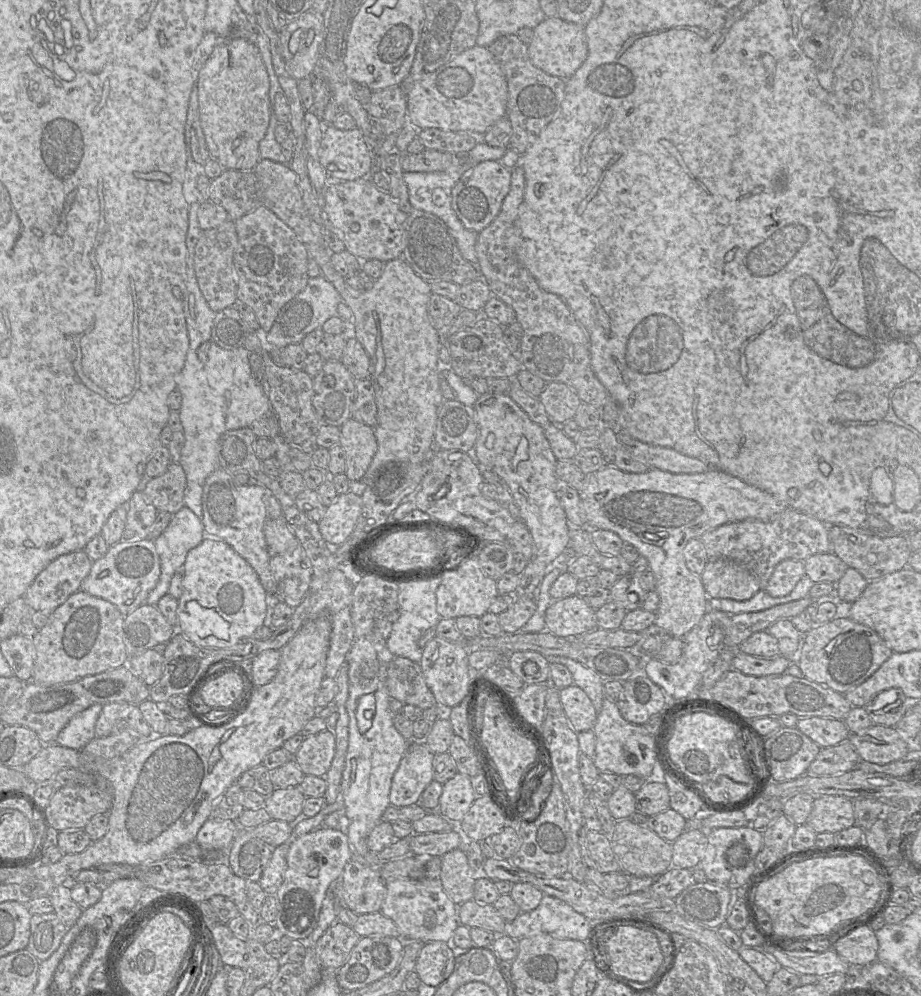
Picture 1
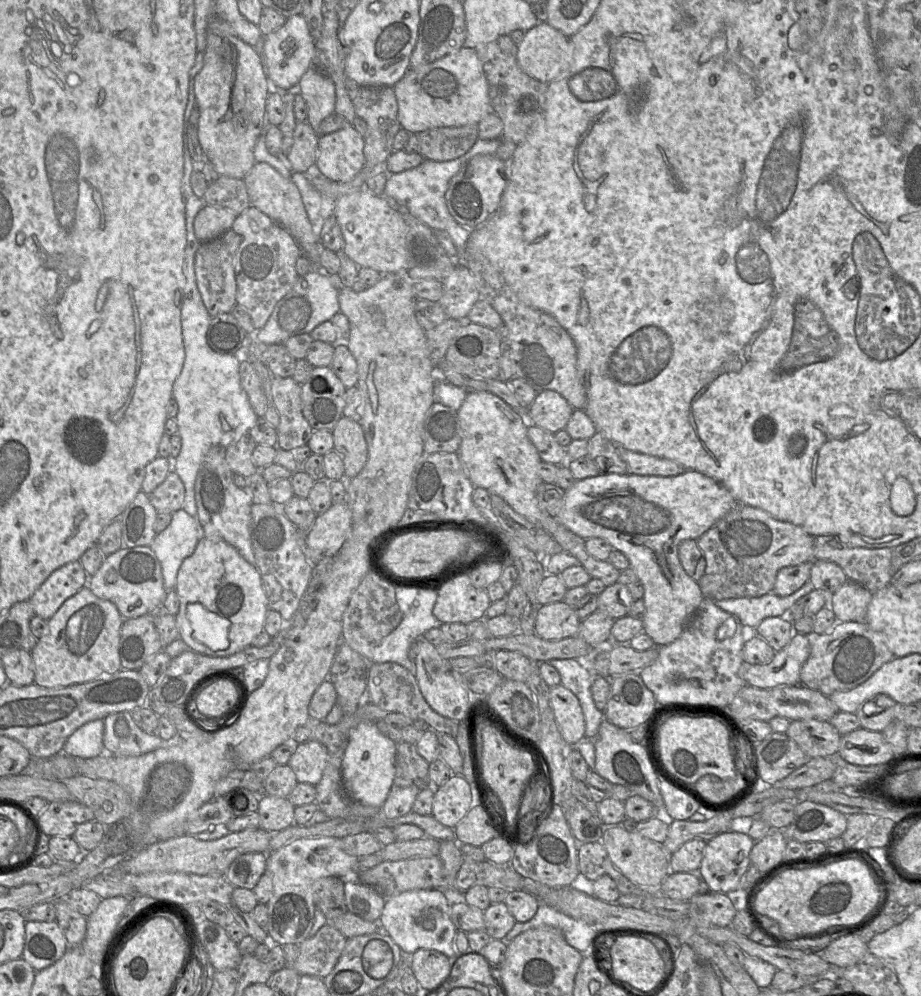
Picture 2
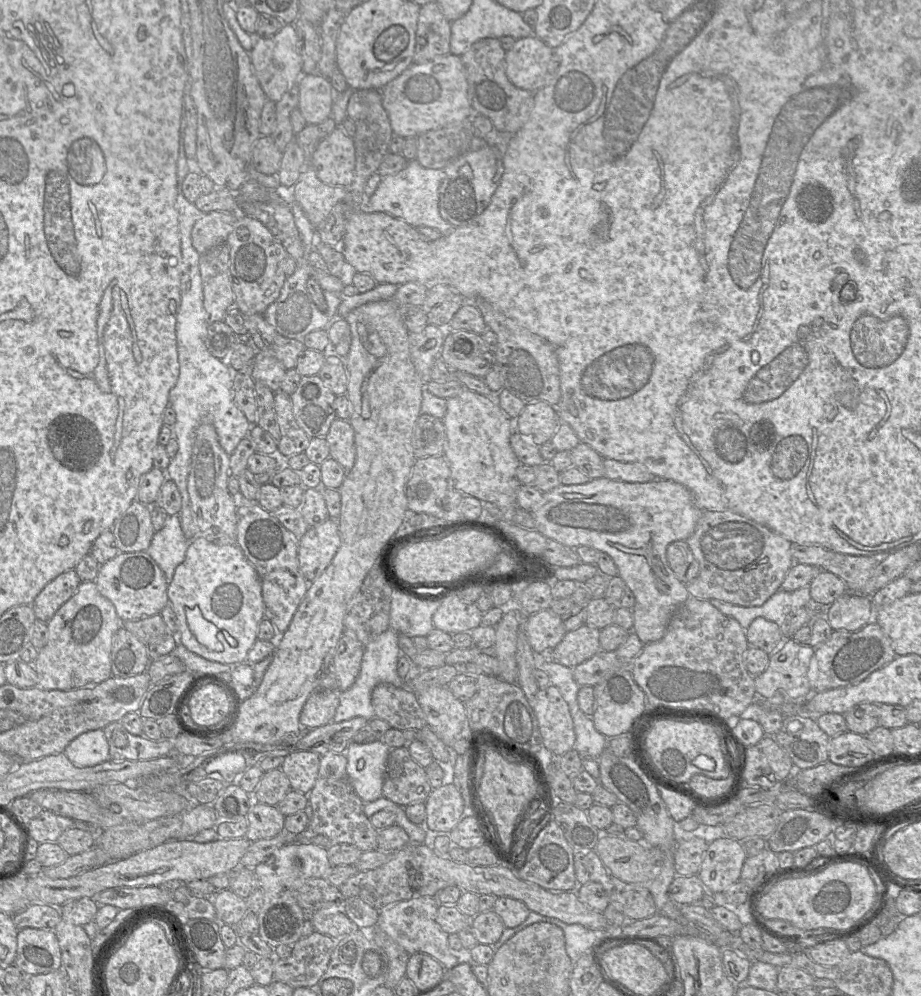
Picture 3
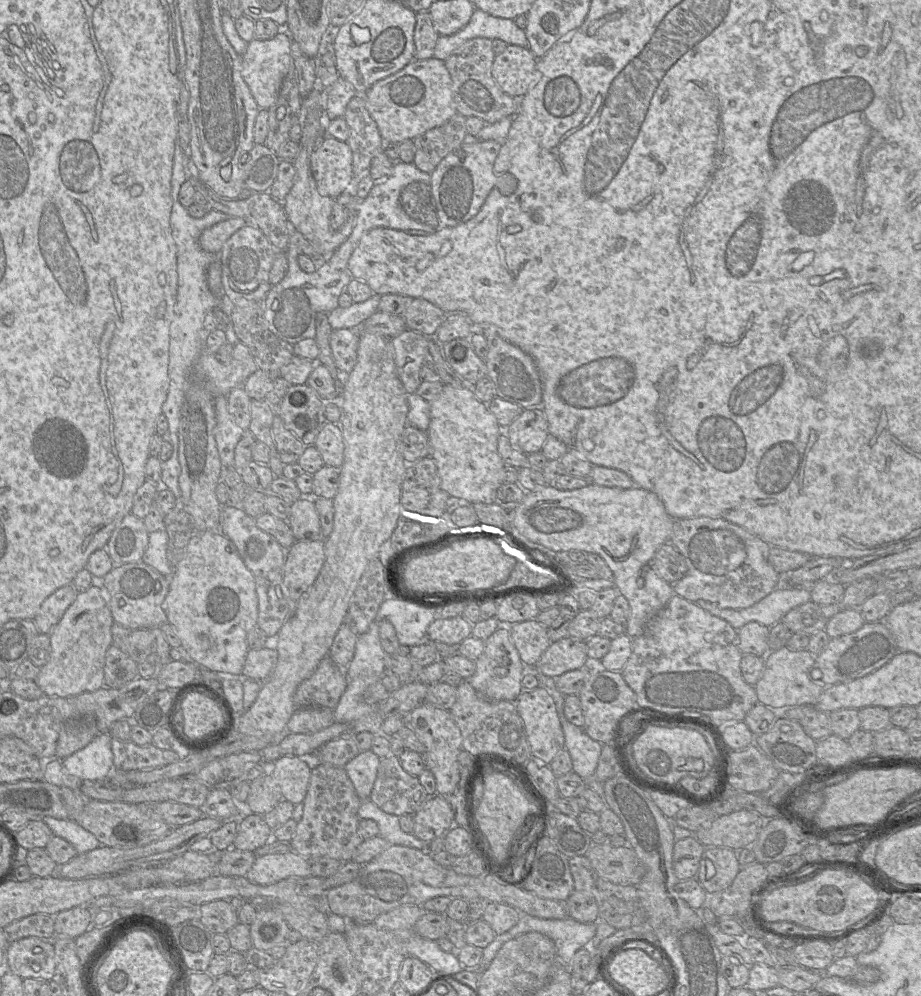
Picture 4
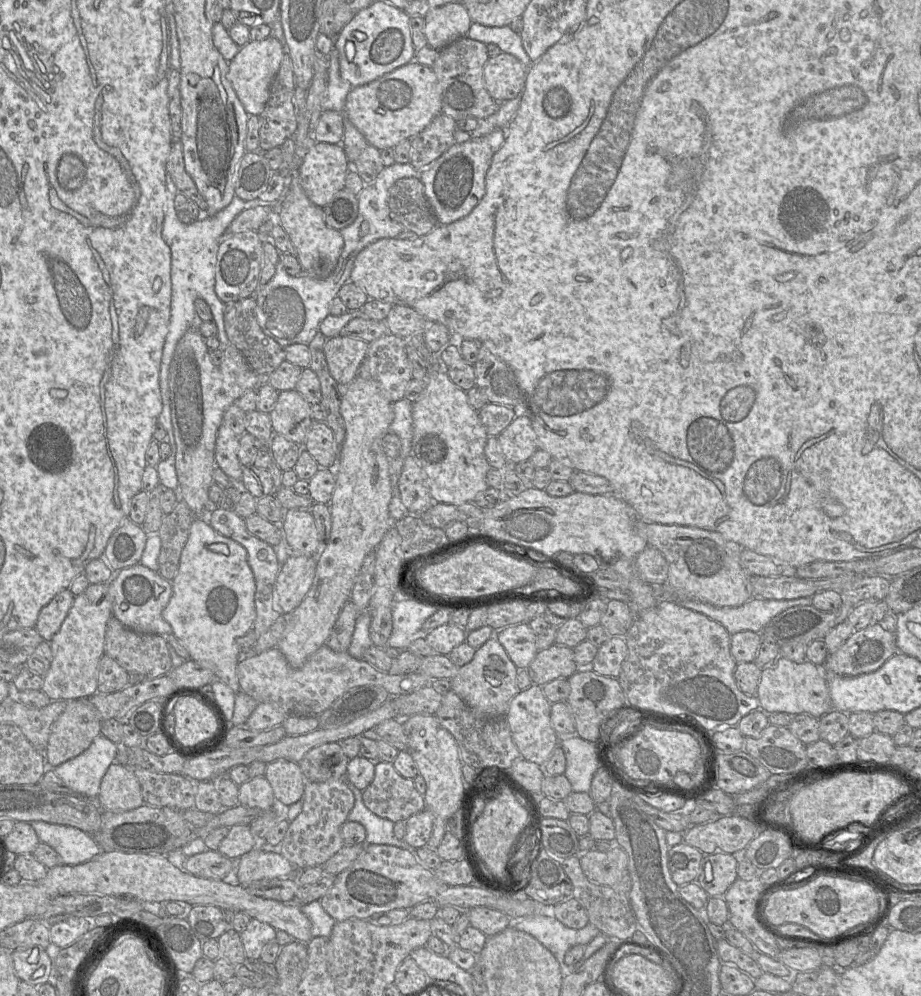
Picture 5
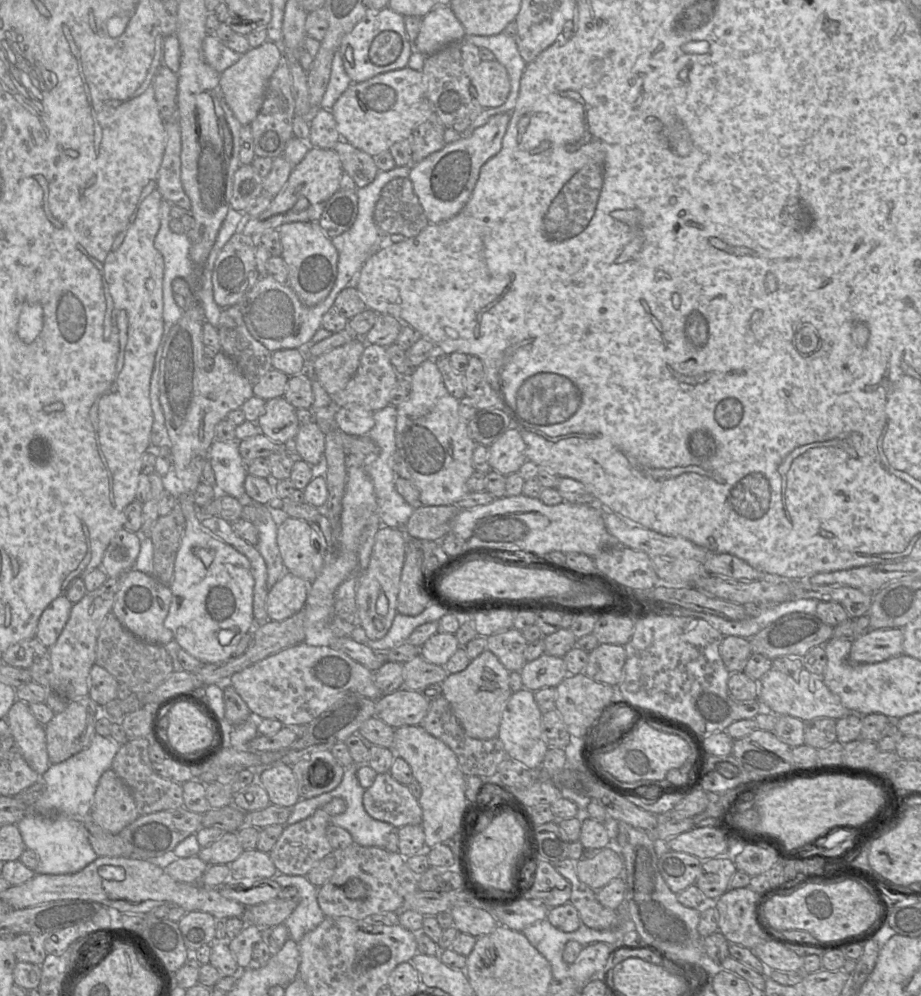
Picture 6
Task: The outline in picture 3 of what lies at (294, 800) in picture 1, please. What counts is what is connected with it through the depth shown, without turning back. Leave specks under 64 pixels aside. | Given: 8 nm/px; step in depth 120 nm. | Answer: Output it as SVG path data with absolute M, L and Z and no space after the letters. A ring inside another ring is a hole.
M253 802L246 815L248 831L245 838L254 842L275 837L284 830L285 817L276 806Z

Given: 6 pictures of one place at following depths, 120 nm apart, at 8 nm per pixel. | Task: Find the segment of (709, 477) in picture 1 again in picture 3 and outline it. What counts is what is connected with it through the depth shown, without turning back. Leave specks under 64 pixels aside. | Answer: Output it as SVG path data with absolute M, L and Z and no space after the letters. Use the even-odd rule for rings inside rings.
M605 477L578 485L560 485L543 494L533 511L536 529L542 535L569 548L588 546L608 554L618 568L618 576L635 596L632 631L646 645L659 641L675 611L690 598L686 584L677 579L670 568L666 551L675 541L686 541L694 532L701 517L691 492L684 485L664 479L643 483L628 483Z

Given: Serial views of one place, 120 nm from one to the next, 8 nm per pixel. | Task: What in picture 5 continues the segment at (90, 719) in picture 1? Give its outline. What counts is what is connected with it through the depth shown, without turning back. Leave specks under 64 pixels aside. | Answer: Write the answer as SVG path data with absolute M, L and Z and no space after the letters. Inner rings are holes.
M99 734L83 753L53 770L73 794L96 800L101 781L119 752L119 745Z

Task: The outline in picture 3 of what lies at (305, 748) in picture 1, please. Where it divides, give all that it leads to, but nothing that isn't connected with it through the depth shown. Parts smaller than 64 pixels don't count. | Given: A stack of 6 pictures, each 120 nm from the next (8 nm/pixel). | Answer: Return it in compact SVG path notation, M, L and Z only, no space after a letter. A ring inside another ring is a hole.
M298 750L284 757L280 769L288 777L292 790L308 795L317 779L320 757L315 752Z

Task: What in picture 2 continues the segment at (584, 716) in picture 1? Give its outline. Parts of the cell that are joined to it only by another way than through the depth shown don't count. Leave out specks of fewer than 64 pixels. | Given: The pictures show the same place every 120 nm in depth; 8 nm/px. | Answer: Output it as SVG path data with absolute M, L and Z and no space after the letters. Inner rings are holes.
M562 684L550 687L550 704L563 739L571 746L585 738L585 718L578 698Z

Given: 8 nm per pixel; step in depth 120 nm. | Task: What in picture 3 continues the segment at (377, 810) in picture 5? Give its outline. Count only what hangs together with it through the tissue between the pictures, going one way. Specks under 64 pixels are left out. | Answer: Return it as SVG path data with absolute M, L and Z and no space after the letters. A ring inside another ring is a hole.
M408 748L391 749L384 776L382 796L395 804L406 807L425 802L432 787L426 770L410 755Z

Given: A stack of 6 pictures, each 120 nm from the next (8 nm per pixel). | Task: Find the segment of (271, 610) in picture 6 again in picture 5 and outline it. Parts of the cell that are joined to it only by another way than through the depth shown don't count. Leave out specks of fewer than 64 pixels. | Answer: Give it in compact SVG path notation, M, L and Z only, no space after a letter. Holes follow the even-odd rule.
M290 555L281 566L275 583L275 610L282 616L292 613L310 590L317 556Z

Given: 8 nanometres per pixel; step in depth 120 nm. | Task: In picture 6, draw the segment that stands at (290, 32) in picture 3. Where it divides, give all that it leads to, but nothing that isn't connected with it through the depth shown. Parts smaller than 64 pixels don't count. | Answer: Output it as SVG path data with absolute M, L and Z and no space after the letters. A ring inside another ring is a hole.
M270 40L258 47L250 48L239 61L220 74L220 87L224 99L241 125L249 125L258 115L265 97L267 83L278 66L281 51Z

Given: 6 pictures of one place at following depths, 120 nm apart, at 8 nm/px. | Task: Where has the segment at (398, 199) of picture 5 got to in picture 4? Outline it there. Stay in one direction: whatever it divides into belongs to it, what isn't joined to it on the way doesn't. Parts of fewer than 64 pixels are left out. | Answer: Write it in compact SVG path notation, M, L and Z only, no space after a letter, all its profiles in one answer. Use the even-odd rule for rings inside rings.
M411 182L400 193L400 204L412 219L439 228L440 221L430 184Z

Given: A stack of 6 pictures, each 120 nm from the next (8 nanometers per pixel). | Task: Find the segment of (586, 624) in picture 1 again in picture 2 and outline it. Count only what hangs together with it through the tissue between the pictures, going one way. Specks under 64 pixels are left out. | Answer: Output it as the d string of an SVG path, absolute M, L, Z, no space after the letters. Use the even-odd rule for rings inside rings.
M565 602L540 606L536 613L534 633L545 640L561 640L576 636L581 620L574 607Z

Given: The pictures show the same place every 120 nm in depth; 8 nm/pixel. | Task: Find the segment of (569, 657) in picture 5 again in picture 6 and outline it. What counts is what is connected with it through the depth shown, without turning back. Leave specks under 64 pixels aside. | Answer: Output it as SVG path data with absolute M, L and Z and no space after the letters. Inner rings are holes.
M543 654L527 662L520 674L523 687L537 691L544 687L557 687L568 676L568 671L563 657Z

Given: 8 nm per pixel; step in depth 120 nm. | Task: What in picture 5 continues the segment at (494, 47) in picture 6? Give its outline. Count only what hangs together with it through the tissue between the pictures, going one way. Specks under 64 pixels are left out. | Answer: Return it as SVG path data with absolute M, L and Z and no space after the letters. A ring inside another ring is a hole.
M472 22L465 37L480 41L486 45L495 44L502 52L515 56L526 67L533 63L524 50L521 35L513 32L509 26L488 27Z

